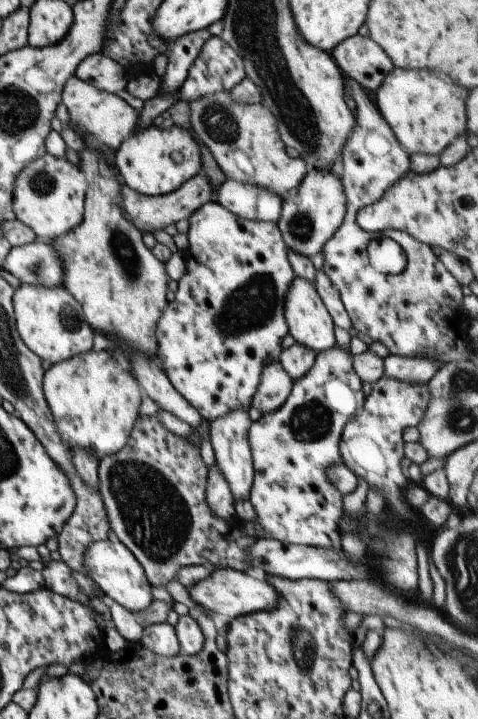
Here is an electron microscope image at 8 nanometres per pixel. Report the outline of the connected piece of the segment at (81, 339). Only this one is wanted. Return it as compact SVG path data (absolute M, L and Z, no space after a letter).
M21 283L15 288L13 309L21 340L41 360L48 360L53 365L92 349L95 330L84 320L82 305L64 284L47 287Z

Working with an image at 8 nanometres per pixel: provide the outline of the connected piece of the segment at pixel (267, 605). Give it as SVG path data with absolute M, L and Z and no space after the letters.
M222 567L212 570L206 578L189 586L187 591L189 597L200 607L210 613L224 614L231 619L253 612L272 610L279 597L279 592L270 583L257 580L244 571Z

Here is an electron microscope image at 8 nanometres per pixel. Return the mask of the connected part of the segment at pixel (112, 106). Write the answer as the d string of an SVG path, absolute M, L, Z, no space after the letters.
M75 74L68 78L62 91L62 101L70 116L69 125L78 134L88 133L107 144L115 152L125 138L138 128L140 113L117 94L100 90L93 84L81 81Z

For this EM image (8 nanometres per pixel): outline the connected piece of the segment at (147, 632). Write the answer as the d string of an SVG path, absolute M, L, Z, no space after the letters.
M168 621L163 623L150 623L143 627L144 632L138 642L143 647L153 650L157 655L173 657L181 652L181 646L176 636L175 626Z

